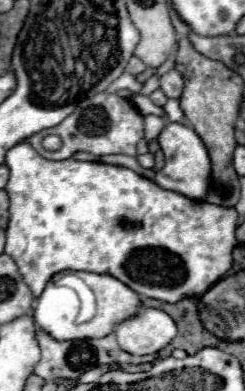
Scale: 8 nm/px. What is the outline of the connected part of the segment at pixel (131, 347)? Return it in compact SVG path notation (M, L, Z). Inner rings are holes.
M141 309L135 317L119 323L115 327L115 335L117 335L119 347L123 351L127 351L131 355L153 355L173 341L173 337L177 335L177 327L175 327L175 321L165 311L161 311L161 309Z

